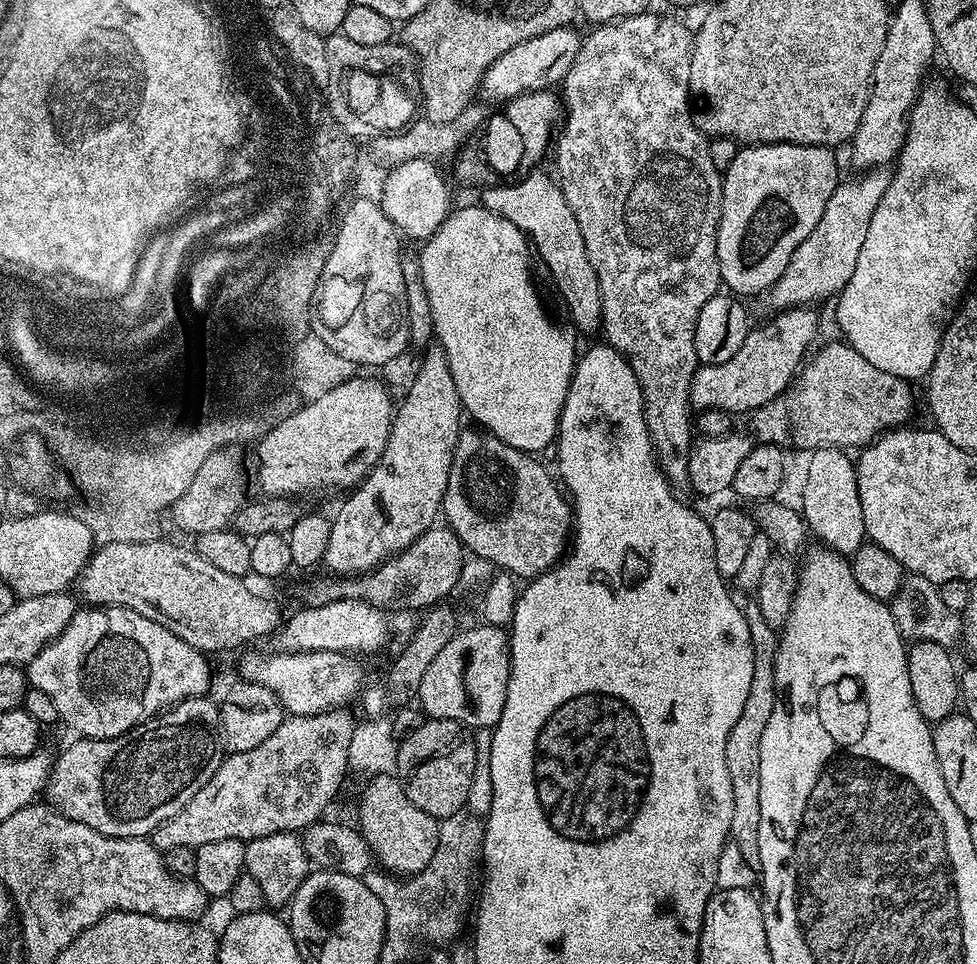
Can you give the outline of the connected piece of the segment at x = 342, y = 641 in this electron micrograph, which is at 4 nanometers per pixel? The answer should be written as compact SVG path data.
M339 600L323 604L317 608L301 607L301 612L296 612L292 617L283 621L282 627L275 633L275 647L282 652L342 652L357 654L356 652L376 652L388 644L388 620L381 609L373 604L361 600Z

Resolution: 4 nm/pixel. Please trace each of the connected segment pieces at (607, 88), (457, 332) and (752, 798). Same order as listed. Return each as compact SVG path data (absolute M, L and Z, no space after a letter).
M652 10L639 12L636 16L627 16L621 20L613 20L611 24L598 24L591 29L592 33L589 36L585 35L580 42L580 49L574 58L574 66L570 66L570 70L566 74L562 85L562 112L563 120L562 127L559 129L558 135L554 140L554 156L556 152L556 172L554 171L555 179L558 181L562 194L566 198L566 202L570 202L570 210L574 210L574 218L578 218L578 230L582 230L582 242L586 242L586 254L590 258L590 266L594 266L594 274L598 274L598 290L602 294L602 336L607 344L614 350L618 350L627 358L628 364L634 370L634 374L638 378L638 386L644 395L644 421L648 427L648 432L652 435L652 447L656 453L656 460L660 463L660 469L664 471L664 477L668 480L668 485L672 488L672 492L680 500L687 501L688 495L693 495L694 489L688 478L688 455L692 453L694 443L694 409L692 406L692 379L698 367L696 359L696 351L694 350L694 326L698 326L698 314L702 314L702 306L706 306L706 302L710 302L712 296L717 295L721 291L722 281L720 279L720 267L718 266L718 254L716 253L716 231L720 225L720 203L724 200L724 185L722 183L722 173L714 170L714 162L710 162L710 150L708 149L709 137L705 136L700 131L700 127L696 125L696 117L694 115L694 104L690 99L690 58L692 57L692 41L693 33L688 33L688 28L684 24L679 24L676 20L671 20L668 16L655 16Z
M483 206L476 208L460 208L449 212L448 217L442 222L442 226L429 240L423 241L424 248L418 253L420 269L422 270L422 286L426 286L426 298L430 298L430 314L432 315L432 330L435 339L442 346L442 350L448 359L450 374L454 374L454 386L458 390L463 411L468 412L477 420L481 429L487 430L491 435L497 436L503 444L511 448L517 448L520 452L540 454L540 451L551 445L557 439L560 431L560 415L564 409L564 399L568 396L568 387L572 385L572 374L576 371L578 348L576 352L577 337L571 331L552 324L536 288L532 285L532 276L528 273L528 252L530 256L530 241L514 222L510 222L501 216L495 216Z
M754 602L743 605L744 617L750 626L752 645L754 646L754 678L750 682L750 694L746 694L746 706L742 706L742 714L738 714L738 722L734 722L734 730L730 730L730 738L726 742L726 766L730 770L730 782L734 790L734 818L730 818L730 840L740 851L744 864L752 870L759 869L758 858L758 821L762 818L762 801L760 790L760 747L762 733L766 731L766 722L770 722L770 714L778 707L776 694L776 646L777 633L762 618L759 606Z

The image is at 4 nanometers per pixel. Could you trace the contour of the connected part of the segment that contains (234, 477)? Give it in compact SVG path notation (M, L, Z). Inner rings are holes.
M225 446L210 454L202 466L198 466L198 474L194 474L194 482L190 482L190 490L174 502L170 517L184 532L192 532L193 537L207 532L223 532L229 527L236 513L244 507L244 480L240 477L240 451L236 446Z

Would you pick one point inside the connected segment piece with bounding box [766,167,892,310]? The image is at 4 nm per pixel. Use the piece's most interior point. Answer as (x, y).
(824, 264)

